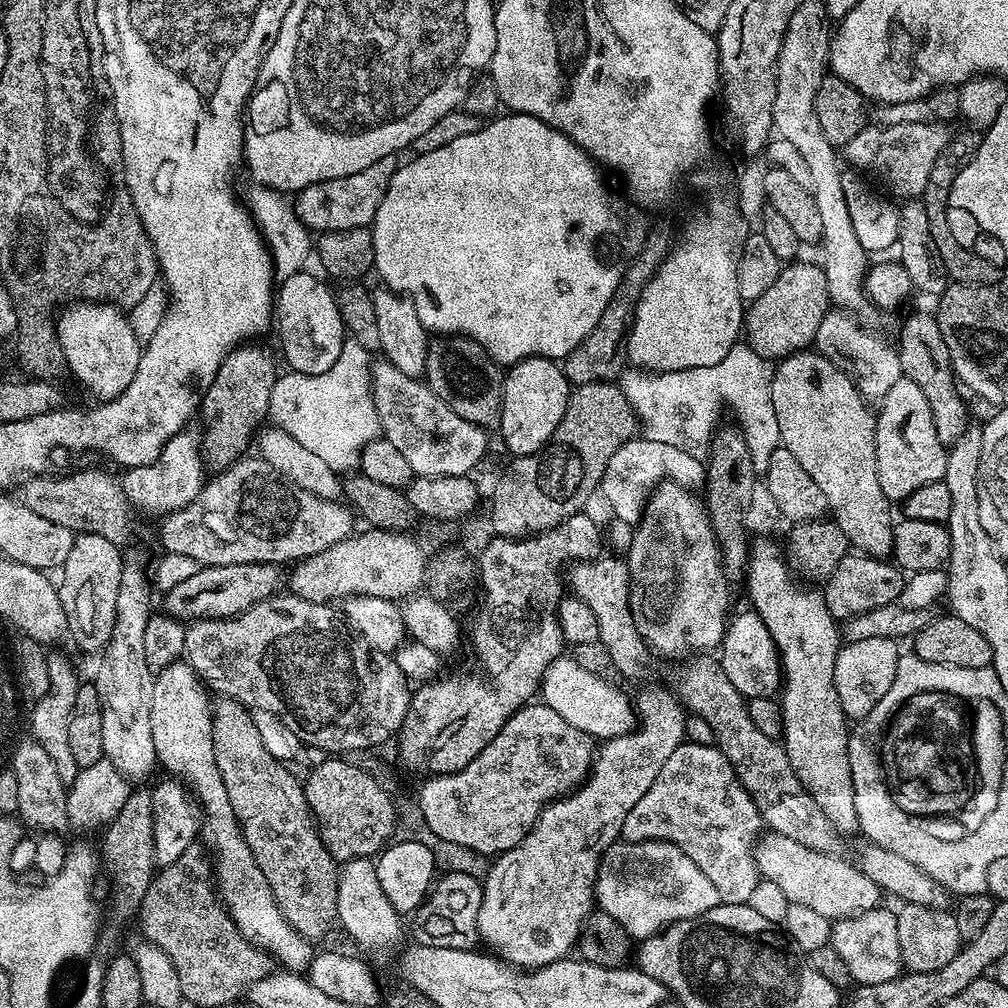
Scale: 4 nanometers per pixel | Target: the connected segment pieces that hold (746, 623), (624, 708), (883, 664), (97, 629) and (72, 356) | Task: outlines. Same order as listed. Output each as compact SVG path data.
M745 610L735 616L736 613L727 621L724 639L719 645L718 667L745 698L775 697L782 688L782 665L774 638L770 638L770 630L766 630L766 622L762 622L757 612Z
M564 654L553 661L544 672L542 700L550 710L562 714L562 718L566 718L570 726L603 742L612 740L615 736L625 736L638 724L633 701L628 701L627 694L619 692L618 689L616 684L590 674L590 670L582 670L582 666L578 666L578 662L574 662L571 655Z
M865 638L863 642L850 642L840 649L834 662L834 686L838 690L838 702L849 721L859 722L882 702L882 694L890 690L898 662L901 645L890 638Z
M79 533L72 541L66 562L62 565L64 577L58 580L62 610L66 610L66 622L71 639L80 640L84 648L96 648L107 644L114 630L118 586L122 582L122 570L126 563L120 557L121 545L108 541L98 534Z
M73 303L59 313L55 325L63 363L97 396L97 401L118 398L134 382L142 345L131 329L129 317L115 304Z

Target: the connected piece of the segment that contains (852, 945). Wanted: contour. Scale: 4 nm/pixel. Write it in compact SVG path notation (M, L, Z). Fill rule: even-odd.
M884 906L835 921L830 932L830 944L838 950L839 957L846 963L857 985L878 985L880 982L890 981L903 969L896 912L888 911Z

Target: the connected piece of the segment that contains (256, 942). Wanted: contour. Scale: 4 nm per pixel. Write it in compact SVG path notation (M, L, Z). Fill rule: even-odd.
M187 662L171 664L166 670L155 673L155 677L154 698L150 701L150 734L154 738L156 759L159 767L168 771L165 773L169 777L187 785L195 803L202 809L202 840L209 849L212 847L216 851L214 884L224 910L244 940L268 953L287 971L303 973L312 963L313 945L286 922L270 890L270 882L266 882L266 874L258 870L258 862L254 862L254 854L250 854L250 846L246 846L230 798L226 798L222 774L218 774L214 762L212 707L204 694L205 685Z

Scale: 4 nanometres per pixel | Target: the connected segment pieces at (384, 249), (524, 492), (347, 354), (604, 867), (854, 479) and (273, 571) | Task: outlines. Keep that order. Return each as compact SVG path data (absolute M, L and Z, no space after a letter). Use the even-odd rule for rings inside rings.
M504 114L501 120L498 119L489 119L477 132L450 142L450 146L413 155L409 164L401 163L397 167L370 225L376 251L374 268L384 275L383 287L407 296L415 304L418 318L429 333L467 336L485 348L501 366L511 366L531 356L545 356L560 362L592 333L594 326L598 326L598 318L602 318L602 310L606 310L614 294L608 276L600 276L600 272L592 276L592 260L588 260L588 252L580 252L580 236L572 232L572 216L576 216L576 204L580 204L580 188L588 188L588 180L592 180L597 165L569 136L538 118Z
M597 382L581 384L571 389L566 414L562 414L562 422L558 422L558 430L554 430L552 443L529 456L517 456L509 459L504 473L496 480L492 488L490 500L492 531L496 536L509 538L531 538L557 528L566 518L577 515L580 508L595 493L604 477L606 466L614 454L638 432L638 421L632 411L626 394L616 382Z
M345 339L342 350L338 354L338 362L330 366L330 370L322 370L322 374L302 374L291 370L277 375L274 390L270 390L270 406L268 420L280 428L294 442L298 442L306 450L311 450L326 462L338 474L352 474L360 467L362 450L381 435L378 422L378 410L372 397L372 369L370 354L357 340Z
M647 840L633 844L617 842L604 851L596 871L594 900L599 911L610 914L610 918L617 920L629 936L641 941L655 932L663 932L679 920L692 920L706 914L706 910L720 904L720 895L718 890L714 890L714 882L710 882L710 878L706 878L706 874L702 874L702 870L698 870L680 848L665 840Z
M803 350L793 353L781 359L775 365L772 373L772 401L774 402L774 418L778 418L778 430L780 431L781 445L790 450L790 454L794 454L794 458L798 458L802 470L806 470L806 474L810 474L810 478L814 478L814 482L821 488L822 494L826 494L826 502L828 503L828 512L831 519L842 530L842 534L846 534L849 545L853 549L859 550L865 556L875 556L877 558L888 558L892 554L892 529L894 527L894 519L892 520L892 512L890 501L886 494L882 494L882 486L878 482L878 462L876 461L876 416L866 403L860 391L857 390L856 384L853 383L851 377L843 368L837 367L831 360L821 356L815 350Z
M227 564L226 566L200 566L196 573L163 597L163 611L175 620L229 620L231 616L250 610L263 600L277 595L281 569L274 564Z

